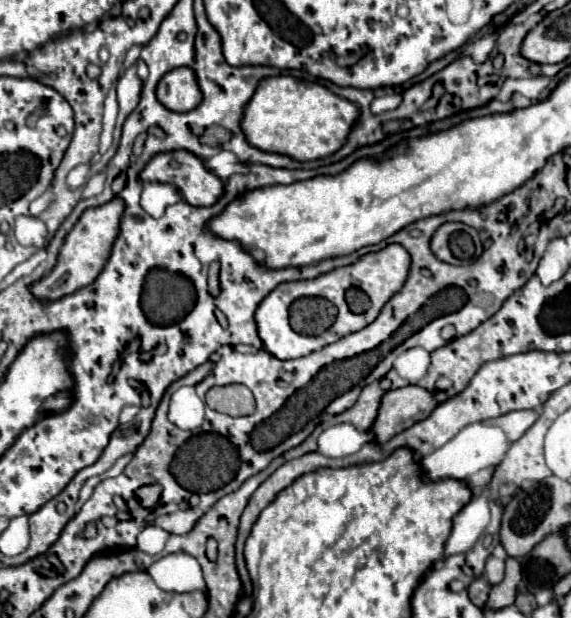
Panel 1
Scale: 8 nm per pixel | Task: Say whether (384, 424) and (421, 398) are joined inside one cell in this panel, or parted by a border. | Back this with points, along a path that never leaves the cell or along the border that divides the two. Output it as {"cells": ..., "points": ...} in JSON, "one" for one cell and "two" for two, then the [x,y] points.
{"cells":"one","points":[[401,414]]}

